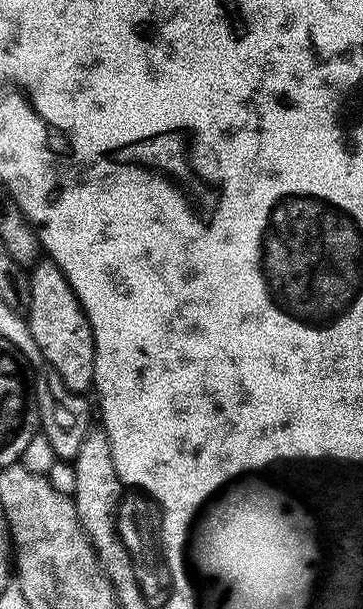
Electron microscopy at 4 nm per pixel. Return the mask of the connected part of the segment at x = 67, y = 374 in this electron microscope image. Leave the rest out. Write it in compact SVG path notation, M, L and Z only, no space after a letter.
M39 260L29 267L28 273L30 276L30 306L26 309L24 321L26 327L32 332L32 340L36 340L36 348L40 348L43 363L49 369L54 370L56 376L60 376L62 383L72 392L85 395L86 389L89 391L93 387L94 369L96 368L96 348L88 316L82 311L82 305L76 292L72 292L64 272L60 272L56 263Z

